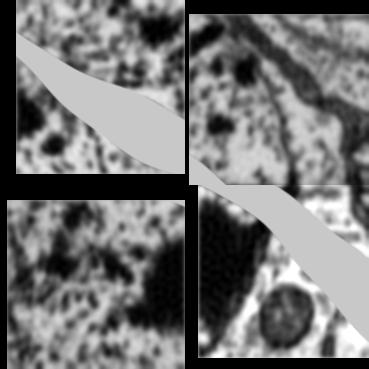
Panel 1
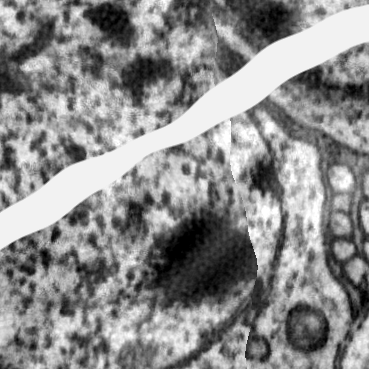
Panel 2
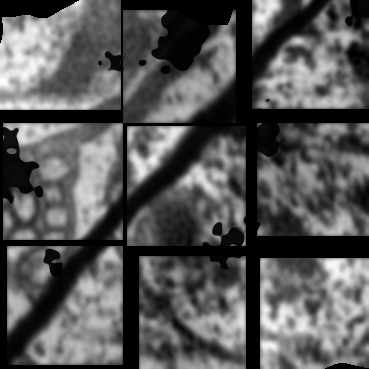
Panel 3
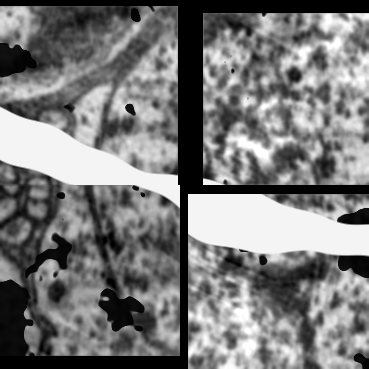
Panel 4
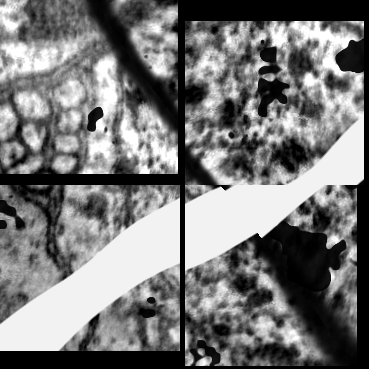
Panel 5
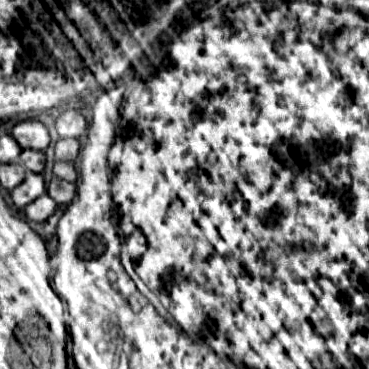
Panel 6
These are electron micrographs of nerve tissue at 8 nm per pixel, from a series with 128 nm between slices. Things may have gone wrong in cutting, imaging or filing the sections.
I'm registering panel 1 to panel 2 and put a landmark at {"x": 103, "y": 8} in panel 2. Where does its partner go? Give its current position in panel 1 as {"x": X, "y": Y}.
{"x": 142, "y": 10}

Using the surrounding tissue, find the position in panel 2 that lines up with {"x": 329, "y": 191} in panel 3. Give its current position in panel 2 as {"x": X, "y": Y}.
{"x": 46, "y": 234}

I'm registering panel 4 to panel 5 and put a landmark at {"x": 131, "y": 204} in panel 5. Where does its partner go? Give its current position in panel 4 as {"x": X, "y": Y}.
{"x": 116, "y": 262}

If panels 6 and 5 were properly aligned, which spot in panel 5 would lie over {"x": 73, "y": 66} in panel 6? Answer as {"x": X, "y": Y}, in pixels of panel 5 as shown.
{"x": 78, "y": 21}

